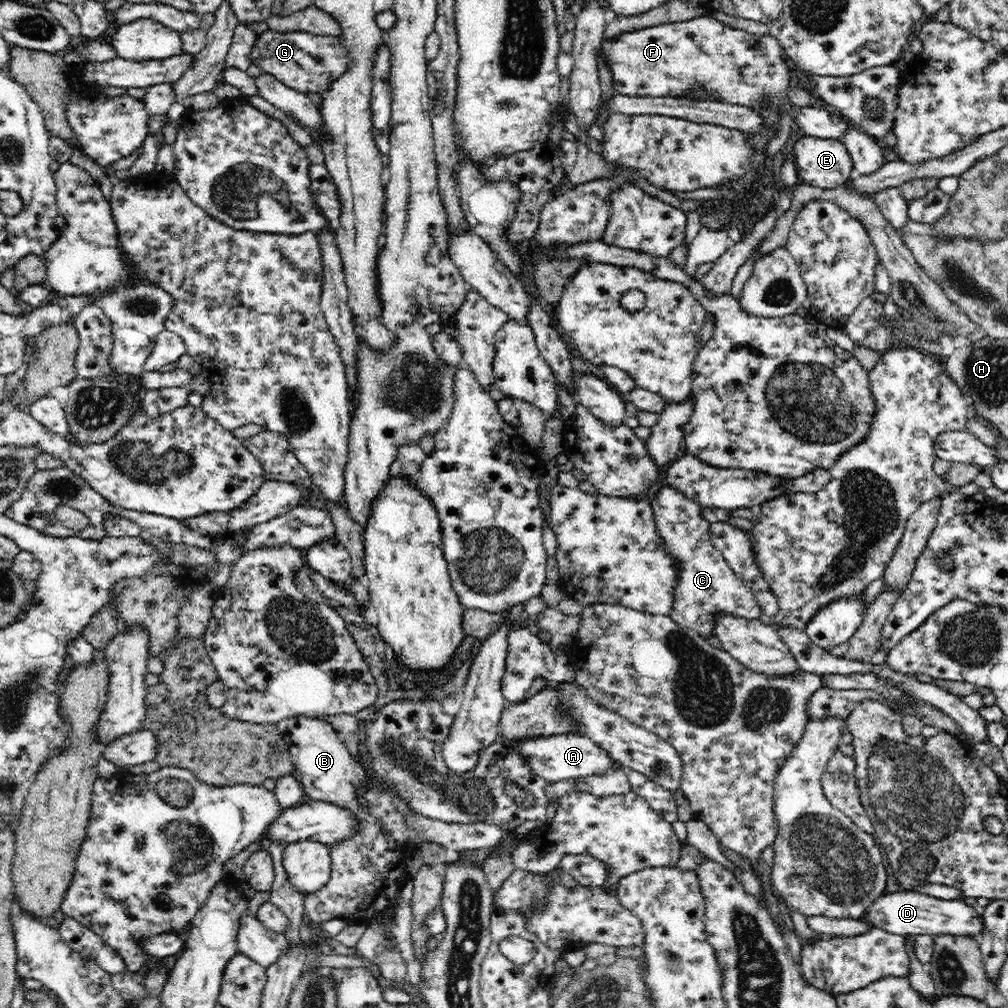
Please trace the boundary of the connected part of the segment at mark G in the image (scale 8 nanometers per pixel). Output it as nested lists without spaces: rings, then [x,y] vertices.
[[[268,28],[258,35],[250,55],[250,62],[254,66],[260,66],[264,72],[276,76],[288,88],[299,89],[306,95],[308,92],[324,93],[329,82],[341,76],[349,63],[340,39],[332,36],[315,36],[300,30],[278,32]]]

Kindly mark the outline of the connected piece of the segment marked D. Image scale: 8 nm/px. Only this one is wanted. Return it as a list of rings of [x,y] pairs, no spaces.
[[[903,890],[886,893],[876,900],[871,910],[863,917],[870,926],[887,930],[899,936],[972,936],[977,938],[987,931],[983,916],[978,915],[972,905],[964,900],[938,900],[926,894]]]

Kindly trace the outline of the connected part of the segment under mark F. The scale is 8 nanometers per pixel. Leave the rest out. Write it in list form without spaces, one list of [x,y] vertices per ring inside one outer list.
[[[700,14],[700,16],[687,21],[673,21],[672,24],[659,24],[632,32],[623,32],[610,42],[604,41],[597,60],[610,66],[613,76],[613,89],[618,95],[628,97],[652,96],[662,97],[670,95],[680,98],[680,93],[687,93],[693,83],[702,83],[708,93],[724,103],[749,106],[757,101],[762,92],[770,92],[776,99],[783,96],[783,104],[787,104],[787,111],[792,112],[792,118],[806,136],[821,139],[837,139],[846,136],[850,126],[836,113],[830,113],[824,108],[800,108],[792,106],[788,99],[790,86],[790,70],[780,42],[774,36],[758,36],[743,30],[736,30],[716,20],[713,16]]]

